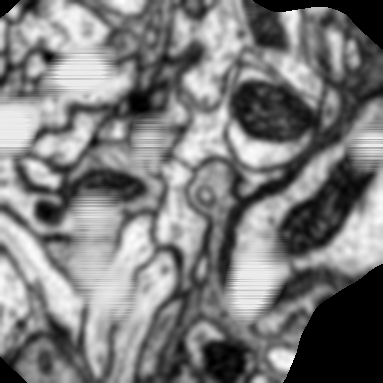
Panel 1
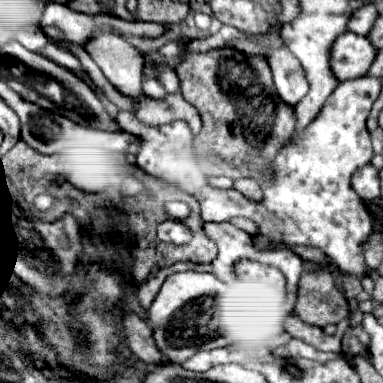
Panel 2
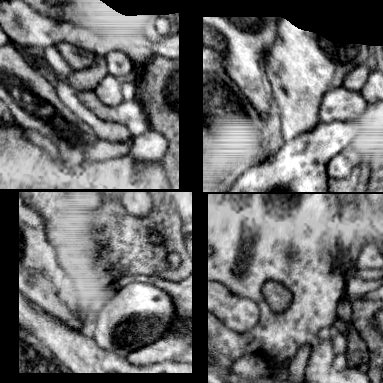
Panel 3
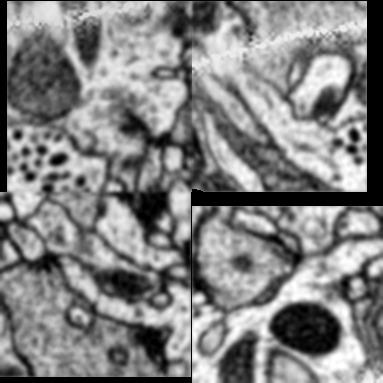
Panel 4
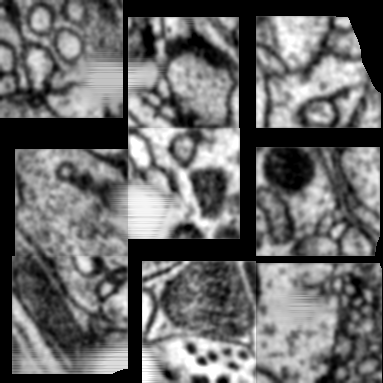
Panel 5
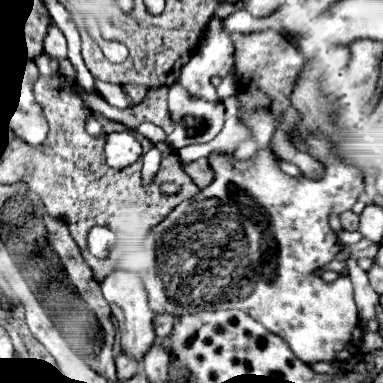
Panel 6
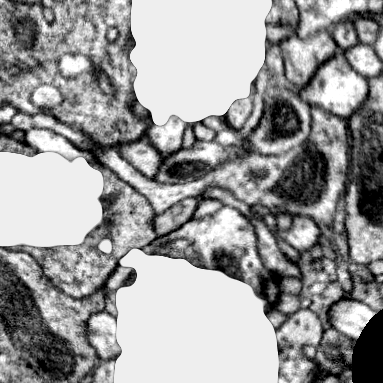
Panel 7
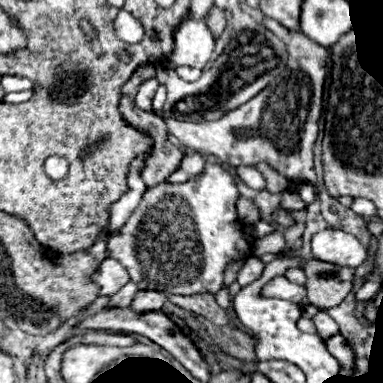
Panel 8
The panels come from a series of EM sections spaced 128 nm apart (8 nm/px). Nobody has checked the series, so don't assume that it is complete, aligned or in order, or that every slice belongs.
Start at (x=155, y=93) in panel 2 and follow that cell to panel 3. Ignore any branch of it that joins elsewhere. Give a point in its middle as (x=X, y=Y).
(x=110, y=92)

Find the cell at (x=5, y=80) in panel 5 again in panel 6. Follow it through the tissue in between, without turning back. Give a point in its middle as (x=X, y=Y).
(x=47, y=67)

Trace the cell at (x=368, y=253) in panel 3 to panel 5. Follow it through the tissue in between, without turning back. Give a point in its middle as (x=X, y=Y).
(x=358, y=248)

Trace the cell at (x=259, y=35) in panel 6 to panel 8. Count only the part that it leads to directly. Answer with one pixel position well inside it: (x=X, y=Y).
(x=216, y=19)

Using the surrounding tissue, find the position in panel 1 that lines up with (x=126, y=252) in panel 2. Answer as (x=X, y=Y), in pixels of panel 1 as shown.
(x=269, y=214)

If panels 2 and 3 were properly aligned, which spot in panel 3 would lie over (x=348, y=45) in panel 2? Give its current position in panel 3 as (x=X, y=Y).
(x=327, y=100)

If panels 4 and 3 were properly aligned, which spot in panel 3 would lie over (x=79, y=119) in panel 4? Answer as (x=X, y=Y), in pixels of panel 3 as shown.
(x=238, y=376)

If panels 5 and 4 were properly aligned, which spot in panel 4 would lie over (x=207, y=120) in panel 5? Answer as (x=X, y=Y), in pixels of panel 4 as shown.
(x=242, y=292)

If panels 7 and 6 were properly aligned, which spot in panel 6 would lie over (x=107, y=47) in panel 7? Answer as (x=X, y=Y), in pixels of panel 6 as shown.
(x=149, y=12)

